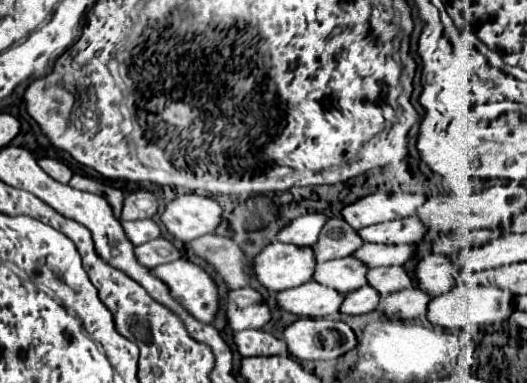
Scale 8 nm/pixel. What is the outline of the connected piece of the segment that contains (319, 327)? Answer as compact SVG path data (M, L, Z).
M296 319L284 329L282 337L288 353L304 361L334 359L356 345L354 331L346 323L332 319Z

